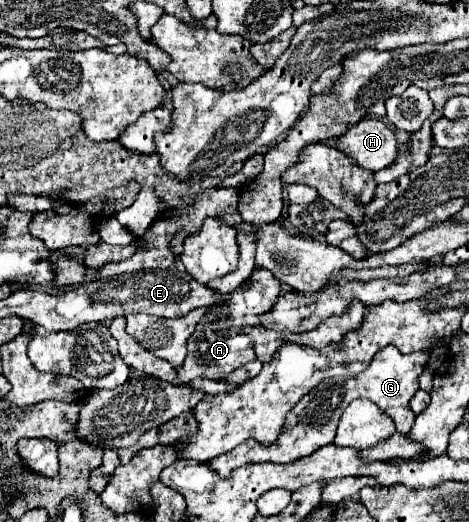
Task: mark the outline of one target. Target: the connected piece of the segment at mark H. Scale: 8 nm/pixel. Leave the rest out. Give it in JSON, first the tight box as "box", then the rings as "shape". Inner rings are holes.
{"box":[335,118,399,172],"shape":[[[365,118],[357,126],[351,126],[337,138],[335,146],[371,172],[391,166],[399,150],[395,132],[377,118]]]}

